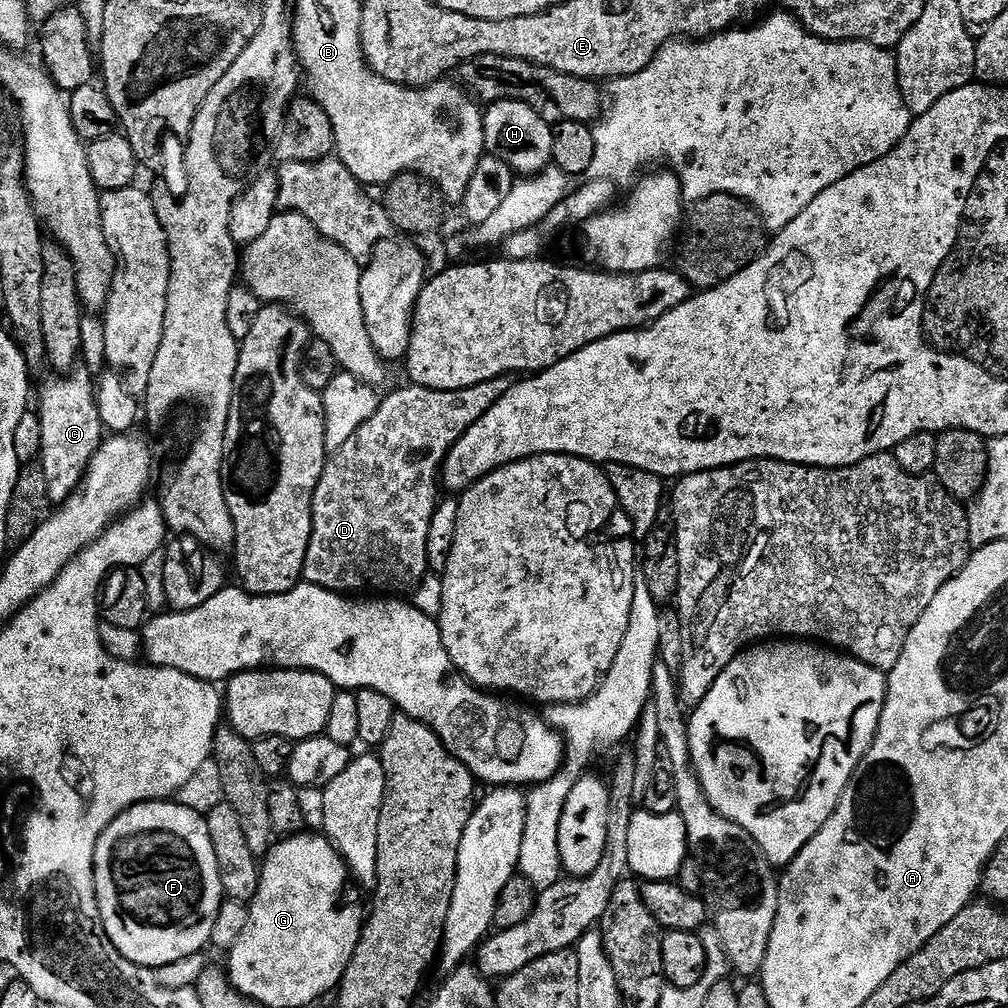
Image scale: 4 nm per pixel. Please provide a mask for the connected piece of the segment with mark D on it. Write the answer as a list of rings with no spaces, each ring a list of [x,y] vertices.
[[[499,376],[490,382],[482,382],[478,386],[462,390],[430,390],[407,386],[408,388],[400,388],[397,392],[390,393],[388,397],[385,395],[373,416],[362,422],[362,426],[358,426],[358,430],[354,430],[354,434],[350,434],[350,438],[346,438],[346,442],[342,442],[342,446],[335,449],[324,463],[322,478],[314,490],[312,499],[312,533],[303,564],[303,579],[309,584],[318,585],[319,588],[341,594],[351,593],[350,590],[400,590],[408,586],[415,587],[428,572],[426,540],[429,537],[431,516],[438,503],[436,484],[438,488],[438,477],[441,475],[448,451],[452,449],[454,442],[458,442],[458,438],[462,438],[462,434],[466,434],[466,430],[470,430],[470,426],[474,426],[474,422],[478,422],[478,418],[482,418],[482,414],[486,414],[486,410],[490,410],[490,406],[494,406],[494,402],[498,402],[498,398],[502,398],[511,390],[512,385],[513,381],[509,377]]]

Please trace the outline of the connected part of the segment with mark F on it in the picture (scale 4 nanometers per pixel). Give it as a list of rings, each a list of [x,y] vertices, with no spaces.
[[[150,800],[143,804],[135,804],[130,810],[126,810],[118,818],[114,818],[114,822],[110,822],[110,826],[106,826],[106,830],[98,838],[94,850],[94,886],[100,911],[100,928],[104,935],[116,947],[118,954],[122,954],[138,966],[153,970],[166,966],[166,962],[178,962],[178,958],[186,958],[195,952],[204,952],[211,945],[215,919],[218,918],[220,907],[226,901],[222,878],[218,870],[218,854],[214,854],[214,842],[210,842],[207,819],[180,803],[168,800]]]

